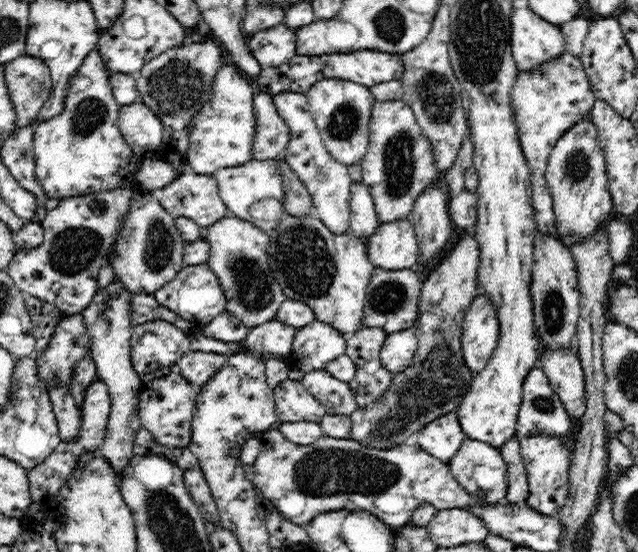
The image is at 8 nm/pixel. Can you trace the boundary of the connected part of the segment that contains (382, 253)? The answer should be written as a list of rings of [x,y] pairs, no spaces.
[[[409,218],[378,224],[374,232],[365,239],[365,242],[368,247],[369,260],[375,265],[375,268],[397,271],[400,269],[414,269],[418,263],[419,246],[413,222]]]

